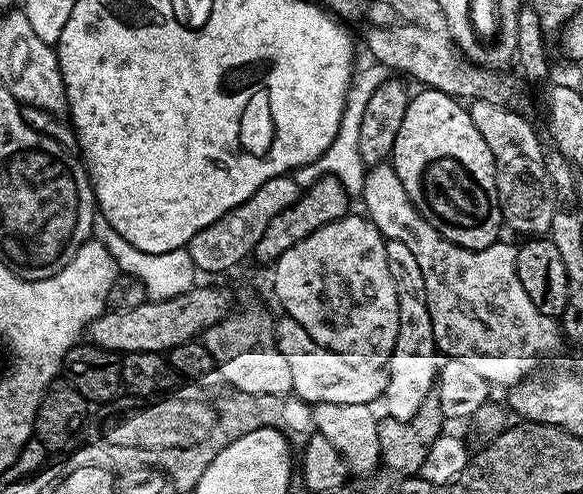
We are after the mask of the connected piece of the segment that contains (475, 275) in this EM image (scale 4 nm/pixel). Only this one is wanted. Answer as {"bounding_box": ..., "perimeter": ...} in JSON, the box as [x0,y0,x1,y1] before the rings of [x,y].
{"bounding_box":[364,162,562,386],"perimeter":[[[385,162],[369,167],[367,172],[368,177],[364,180],[364,204],[368,207],[368,209],[366,209],[366,215],[368,219],[372,221],[373,226],[379,230],[381,236],[388,240],[402,242],[402,246],[407,246],[410,250],[410,254],[414,254],[414,258],[418,260],[418,267],[422,270],[422,282],[426,284],[426,306],[430,310],[430,322],[434,326],[434,342],[436,343],[437,349],[439,349],[445,357],[468,360],[470,366],[474,366],[474,370],[478,370],[478,374],[482,374],[482,378],[488,380],[489,385],[496,386],[496,384],[504,384],[503,386],[511,386],[519,384],[521,380],[525,379],[525,377],[533,371],[531,368],[535,366],[536,359],[538,359],[539,356],[552,356],[559,350],[560,344],[562,345],[562,329],[553,317],[539,312],[534,306],[534,302],[530,302],[530,297],[526,294],[526,290],[522,290],[522,282],[518,282],[516,248],[513,247],[513,245],[510,246],[504,244],[505,242],[497,242],[477,252],[472,252],[468,248],[458,246],[454,242],[450,242],[446,239],[426,217],[420,215],[420,211],[410,202],[410,198],[406,194],[406,190],[402,186],[402,182],[398,178],[398,174],[392,168],[391,163]]]}

